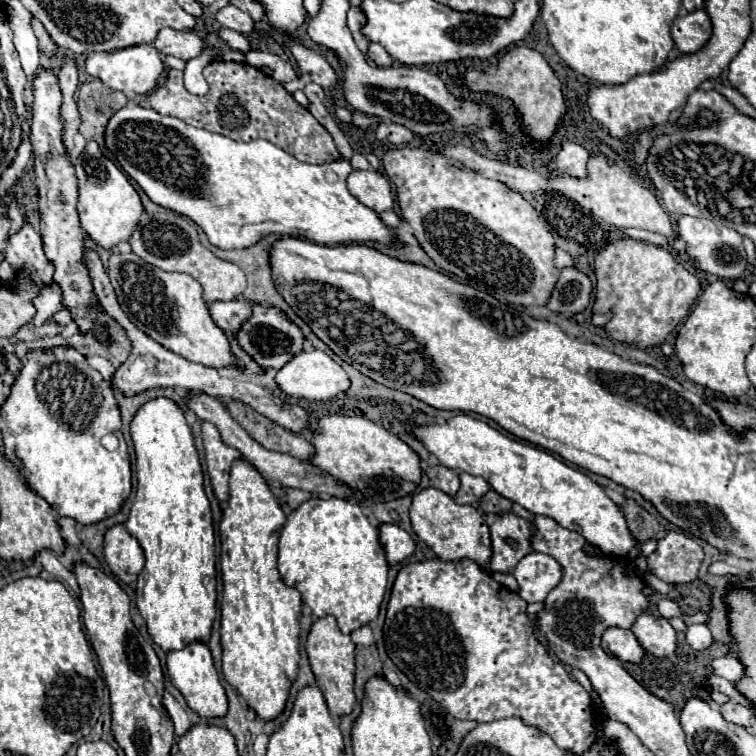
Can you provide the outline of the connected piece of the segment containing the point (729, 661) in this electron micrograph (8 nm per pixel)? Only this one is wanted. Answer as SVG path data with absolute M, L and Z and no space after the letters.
M728 655L728 657L720 657L720 659L714 659L712 661L712 667L714 667L714 673L736 683L742 679L744 675L744 665L734 657L734 655Z

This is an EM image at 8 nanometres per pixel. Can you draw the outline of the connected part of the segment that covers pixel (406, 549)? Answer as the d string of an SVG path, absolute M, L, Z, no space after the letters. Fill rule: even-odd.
M380 523L378 525L378 535L380 535L380 545L384 547L388 563L398 563L404 561L414 553L414 541L412 537L400 529L398 525L390 523Z

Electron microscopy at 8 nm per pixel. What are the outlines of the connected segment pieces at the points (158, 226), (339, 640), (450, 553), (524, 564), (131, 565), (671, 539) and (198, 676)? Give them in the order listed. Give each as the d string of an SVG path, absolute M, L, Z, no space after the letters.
M164 209L152 217L142 219L138 229L130 237L130 245L132 245L132 251L146 263L156 265L164 271L180 271L180 273L188 273L190 277L194 277L202 285L206 303L232 301L246 289L244 271L238 265L222 261L216 255L212 255L212 251L208 251L200 243L196 225L188 217L182 217L174 211Z
M332 615L322 617L318 621L314 621L308 641L306 641L306 651L308 651L308 659L310 659L310 667L316 675L316 681L320 685L324 685L326 693L326 705L330 709L332 715L336 717L344 717L350 715L354 705L356 705L356 695L354 695L354 643L350 639L350 635L344 635L338 625L336 619Z
M428 487L412 497L410 521L418 539L424 541L442 561L458 561L468 557L476 561L480 567L488 567L492 549L490 531L484 521L484 513L480 513L472 505L458 505L450 495L442 493L440 489Z
M528 553L514 569L518 595L526 603L540 603L560 583L562 569L556 559L544 553Z
M114 525L104 537L104 557L110 571L122 583L134 583L144 569L144 551L140 543L124 529L124 525Z
M668 531L666 537L660 539L658 549L648 557L648 567L656 577L660 577L666 583L690 583L698 577L698 567L702 559L704 559L704 551L692 537L680 531Z
M194 641L182 651L168 653L168 675L172 679L172 685L184 695L188 707L198 713L200 717L224 717L228 711L228 699L224 693L224 687L220 685L218 673L214 669L214 661L210 655L210 649L206 643Z

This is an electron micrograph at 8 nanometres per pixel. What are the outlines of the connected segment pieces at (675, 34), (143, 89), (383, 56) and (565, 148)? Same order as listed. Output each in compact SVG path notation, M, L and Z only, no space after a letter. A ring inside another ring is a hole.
M692 11L672 23L672 39L682 55L700 51L712 35L712 23L706 11Z
M150 43L144 45L134 45L134 47L126 47L126 49L116 49L116 51L102 51L102 53L92 53L86 57L86 73L100 79L106 87L122 91L126 95L132 93L148 93L154 89L158 77L164 71L164 63L160 59L160 53L156 51L156 47L152 47Z
M370 43L370 47L368 47L368 59L372 59L378 67L390 67L394 61L392 61L392 57L384 51L384 47L380 47L378 43Z
M566 141L552 161L552 167L558 169L562 175L572 175L572 177L584 177L586 175L586 161L588 161L588 151L582 145Z

